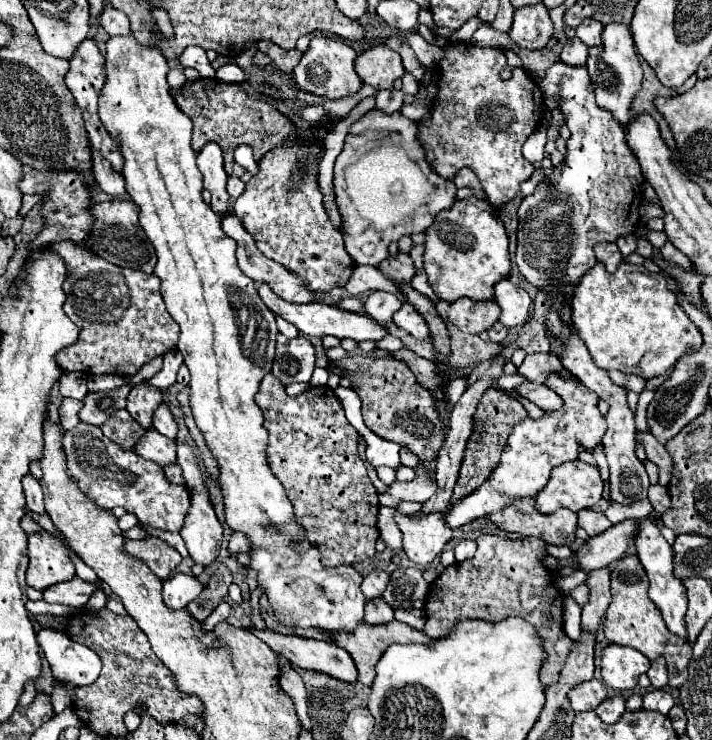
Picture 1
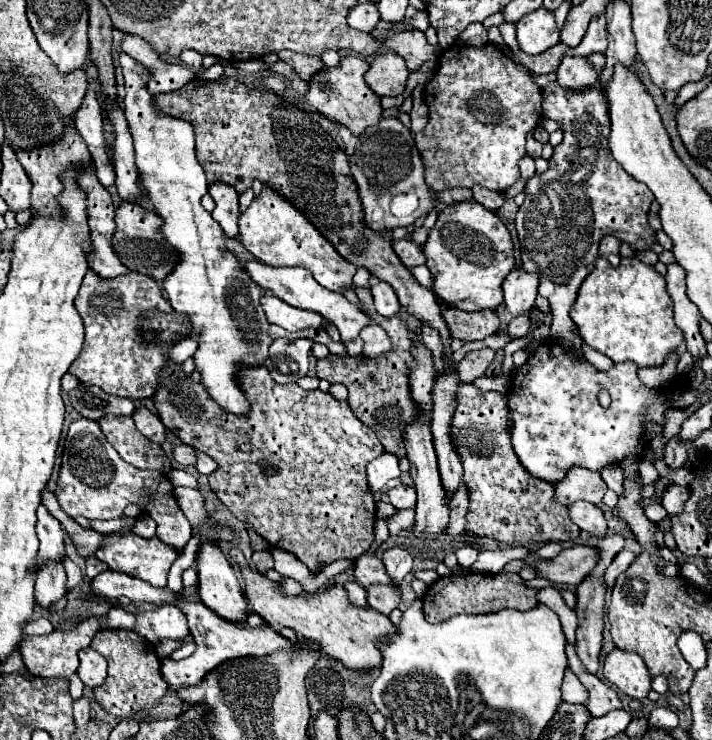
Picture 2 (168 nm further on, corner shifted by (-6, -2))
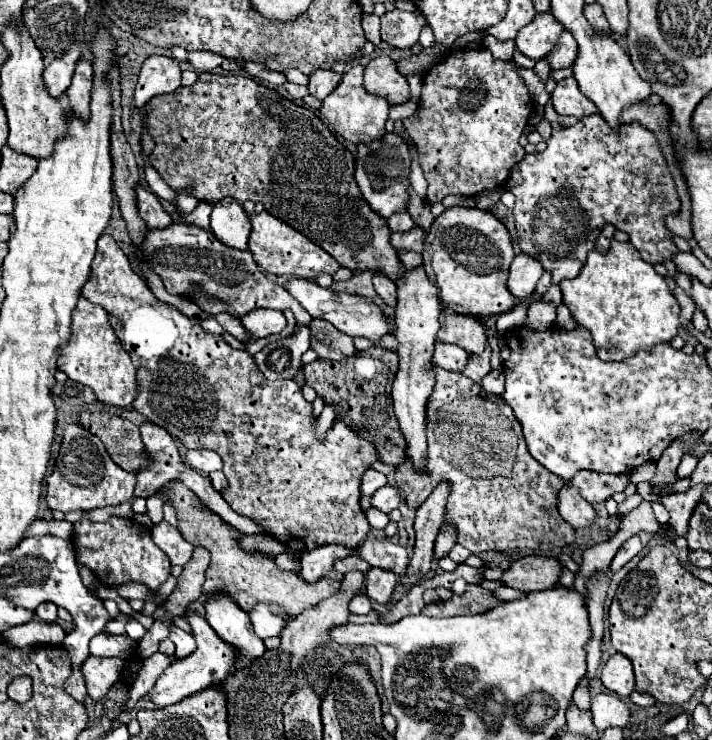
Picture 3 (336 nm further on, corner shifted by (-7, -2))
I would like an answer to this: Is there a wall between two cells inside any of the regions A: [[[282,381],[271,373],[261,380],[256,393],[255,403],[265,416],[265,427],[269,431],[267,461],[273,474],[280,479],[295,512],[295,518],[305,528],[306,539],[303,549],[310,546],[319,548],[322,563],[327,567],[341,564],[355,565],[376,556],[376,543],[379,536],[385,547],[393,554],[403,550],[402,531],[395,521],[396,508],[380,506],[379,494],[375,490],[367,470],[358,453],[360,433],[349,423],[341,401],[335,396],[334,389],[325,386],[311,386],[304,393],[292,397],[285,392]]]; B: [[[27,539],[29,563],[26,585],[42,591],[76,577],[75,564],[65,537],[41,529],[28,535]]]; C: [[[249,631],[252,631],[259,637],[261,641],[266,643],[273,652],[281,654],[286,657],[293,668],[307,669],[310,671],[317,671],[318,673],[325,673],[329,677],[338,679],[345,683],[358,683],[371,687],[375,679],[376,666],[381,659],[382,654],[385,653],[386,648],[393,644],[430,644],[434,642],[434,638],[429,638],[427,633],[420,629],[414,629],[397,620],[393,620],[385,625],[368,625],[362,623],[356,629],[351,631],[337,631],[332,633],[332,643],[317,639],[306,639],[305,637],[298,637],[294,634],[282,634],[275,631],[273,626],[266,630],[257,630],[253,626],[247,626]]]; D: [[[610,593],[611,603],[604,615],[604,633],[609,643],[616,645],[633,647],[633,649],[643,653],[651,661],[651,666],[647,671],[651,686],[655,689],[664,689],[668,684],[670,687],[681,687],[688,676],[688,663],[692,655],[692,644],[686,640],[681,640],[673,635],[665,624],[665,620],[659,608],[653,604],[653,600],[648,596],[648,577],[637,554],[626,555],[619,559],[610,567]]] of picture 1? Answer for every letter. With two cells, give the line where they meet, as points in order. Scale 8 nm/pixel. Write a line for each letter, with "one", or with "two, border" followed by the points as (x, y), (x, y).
A: two, border (380, 506), (377, 509), (376, 519), (377, 532), (380, 535)
B: one
C: two, border (333, 643), (342, 647), (352, 658), (358, 681)
D: two, border (651, 661), (659, 655), (665, 660), (668, 683)

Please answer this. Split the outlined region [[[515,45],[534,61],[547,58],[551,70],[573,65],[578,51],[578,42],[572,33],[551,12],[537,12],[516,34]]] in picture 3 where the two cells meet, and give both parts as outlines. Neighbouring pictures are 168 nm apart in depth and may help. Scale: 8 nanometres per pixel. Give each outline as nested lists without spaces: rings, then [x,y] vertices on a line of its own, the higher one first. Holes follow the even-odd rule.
[[[537,12],[530,22],[521,27],[516,34],[516,48],[534,61],[547,58],[563,30],[564,26],[551,12]]]
[[[567,29],[562,31],[558,42],[547,56],[551,70],[562,69],[573,65],[578,51],[578,42]]]

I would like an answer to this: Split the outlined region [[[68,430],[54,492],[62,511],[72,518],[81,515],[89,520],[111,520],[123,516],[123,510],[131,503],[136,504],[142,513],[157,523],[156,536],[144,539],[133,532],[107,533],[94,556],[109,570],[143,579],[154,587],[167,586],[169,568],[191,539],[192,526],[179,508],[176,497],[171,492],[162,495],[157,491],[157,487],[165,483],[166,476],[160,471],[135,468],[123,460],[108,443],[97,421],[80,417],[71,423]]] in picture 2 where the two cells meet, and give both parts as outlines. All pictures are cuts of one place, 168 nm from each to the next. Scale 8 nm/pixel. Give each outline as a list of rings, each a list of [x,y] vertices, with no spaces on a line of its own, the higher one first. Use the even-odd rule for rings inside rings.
[[[80,417],[71,423],[68,430],[54,492],[62,511],[72,518],[81,515],[89,520],[111,520],[123,516],[123,510],[134,503],[157,523],[157,538],[174,547],[178,554],[182,553],[191,539],[192,526],[179,508],[176,497],[171,492],[162,495],[157,491],[157,487],[165,483],[166,476],[160,471],[135,468],[123,460],[108,443],[97,421]]]
[[[120,532],[107,533],[104,535],[101,546],[94,553],[95,558],[103,561],[104,565],[109,567],[109,570],[119,571],[147,581],[154,587],[167,586],[167,577],[169,568],[178,557],[177,550],[170,547],[166,543],[161,542],[157,536],[150,539],[135,535],[133,532],[120,534]]]

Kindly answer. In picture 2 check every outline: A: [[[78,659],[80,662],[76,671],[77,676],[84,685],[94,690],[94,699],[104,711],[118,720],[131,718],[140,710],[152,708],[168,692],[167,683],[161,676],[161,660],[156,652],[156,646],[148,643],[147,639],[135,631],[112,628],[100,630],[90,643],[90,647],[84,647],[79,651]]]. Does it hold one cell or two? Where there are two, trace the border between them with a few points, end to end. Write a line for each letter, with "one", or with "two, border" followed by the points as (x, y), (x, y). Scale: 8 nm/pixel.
A: two, border (90, 647), (96, 650), (107, 664), (107, 676), (101, 684), (93, 689)

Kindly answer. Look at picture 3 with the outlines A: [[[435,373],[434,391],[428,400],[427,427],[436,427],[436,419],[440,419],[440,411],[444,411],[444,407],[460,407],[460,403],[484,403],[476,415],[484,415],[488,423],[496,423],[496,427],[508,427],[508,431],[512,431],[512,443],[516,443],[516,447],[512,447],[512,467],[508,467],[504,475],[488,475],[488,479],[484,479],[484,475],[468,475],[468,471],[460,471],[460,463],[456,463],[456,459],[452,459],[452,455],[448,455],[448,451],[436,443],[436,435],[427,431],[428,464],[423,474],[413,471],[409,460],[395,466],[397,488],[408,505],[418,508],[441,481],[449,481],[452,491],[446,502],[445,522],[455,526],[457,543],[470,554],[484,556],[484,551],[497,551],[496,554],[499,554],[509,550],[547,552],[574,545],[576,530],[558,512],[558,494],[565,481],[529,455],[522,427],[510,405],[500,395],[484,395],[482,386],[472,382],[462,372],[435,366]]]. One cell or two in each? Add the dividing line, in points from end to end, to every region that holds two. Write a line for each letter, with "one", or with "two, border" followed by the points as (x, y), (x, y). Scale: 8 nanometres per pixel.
A: one

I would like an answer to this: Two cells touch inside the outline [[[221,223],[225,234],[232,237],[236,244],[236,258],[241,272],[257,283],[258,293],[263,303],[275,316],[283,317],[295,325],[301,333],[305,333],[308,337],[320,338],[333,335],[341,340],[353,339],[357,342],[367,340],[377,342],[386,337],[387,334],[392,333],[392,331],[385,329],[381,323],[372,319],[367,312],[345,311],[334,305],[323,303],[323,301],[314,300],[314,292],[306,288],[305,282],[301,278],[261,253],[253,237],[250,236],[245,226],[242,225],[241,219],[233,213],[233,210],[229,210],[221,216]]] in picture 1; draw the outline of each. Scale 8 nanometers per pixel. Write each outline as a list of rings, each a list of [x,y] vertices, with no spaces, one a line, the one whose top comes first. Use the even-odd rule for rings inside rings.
[[[229,210],[229,212],[221,216],[221,223],[225,234],[232,237],[232,240],[236,244],[238,265],[246,277],[250,277],[250,280],[253,280],[257,284],[269,284],[270,289],[273,289],[274,293],[277,293],[277,296],[282,297],[282,300],[292,301],[293,304],[305,304],[314,301],[314,292],[306,288],[305,282],[301,278],[291,273],[288,269],[285,269],[283,265],[268,259],[264,253],[261,253],[253,237],[250,236],[245,226],[242,225],[241,219],[233,213],[233,210]]]
[[[257,284],[258,293],[261,300],[270,311],[275,315],[283,317],[289,323],[295,325],[295,327],[301,333],[305,333],[308,337],[327,337],[328,335],[333,335],[341,340],[343,339],[353,339],[354,341],[361,342],[371,340],[373,342],[380,341],[387,334],[392,333],[385,329],[381,323],[372,319],[372,317],[367,313],[362,313],[361,311],[345,311],[343,309],[338,309],[334,305],[328,305],[323,303],[323,301],[310,301],[310,303],[305,304],[293,304],[292,301],[282,300],[282,297],[277,296],[273,289],[270,289],[269,284]]]

